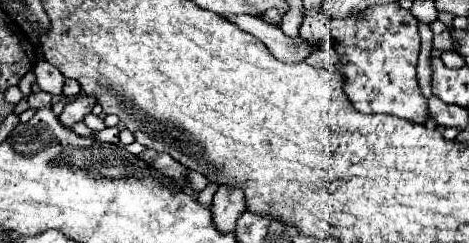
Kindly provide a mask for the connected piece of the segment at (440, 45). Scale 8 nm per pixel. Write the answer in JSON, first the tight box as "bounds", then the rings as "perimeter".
{"bounds":[434,31,452,51],"perimeter":[[[448,31],[434,35],[434,49],[438,49],[438,51],[450,51],[452,49],[452,37]]]}

